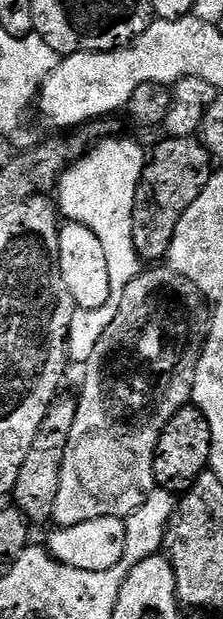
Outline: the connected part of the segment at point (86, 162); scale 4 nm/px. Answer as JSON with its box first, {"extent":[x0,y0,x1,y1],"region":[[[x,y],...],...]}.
{"extent":[54,135,146,299],"region":[[[109,135],[95,142],[62,174],[60,184],[54,190],[59,216],[65,222],[81,225],[98,235],[98,243],[102,243],[102,251],[106,254],[108,292],[116,299],[142,271],[142,262],[134,247],[132,216],[136,188],[146,160],[146,149],[130,138],[120,136]]]}

